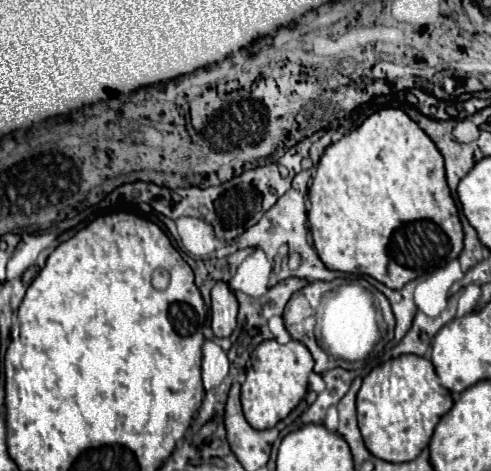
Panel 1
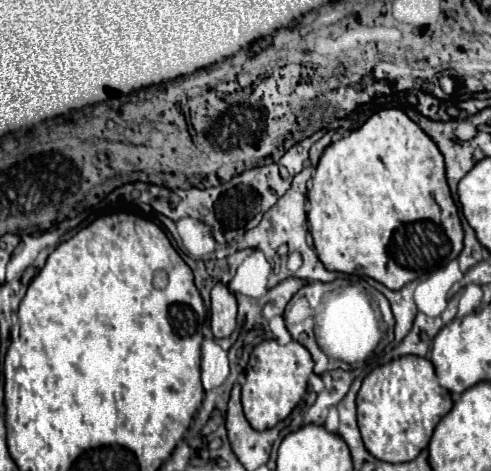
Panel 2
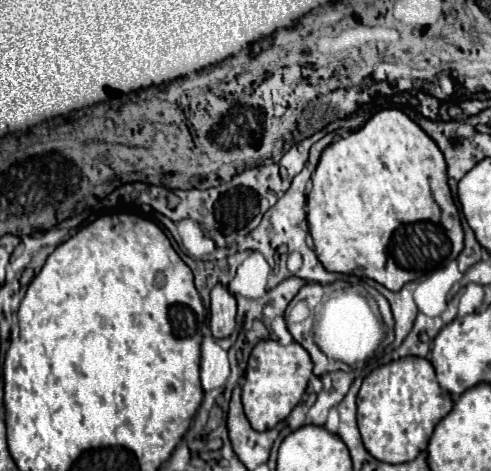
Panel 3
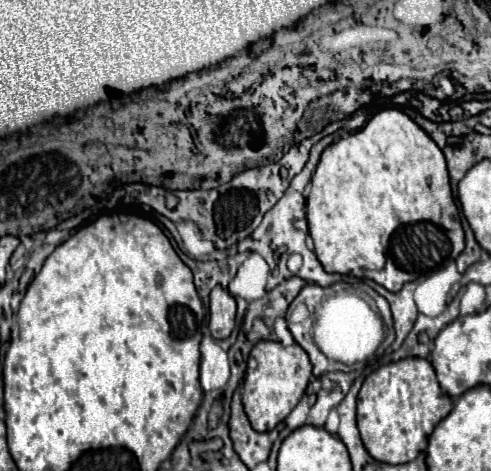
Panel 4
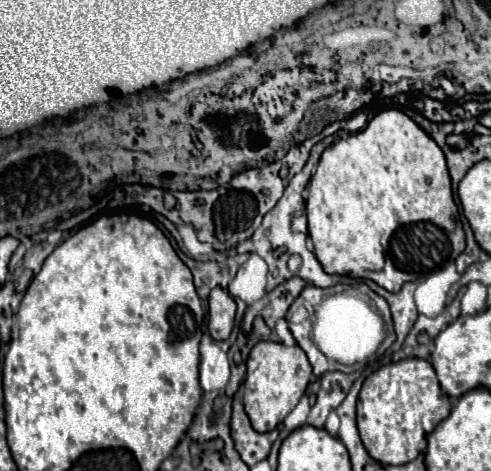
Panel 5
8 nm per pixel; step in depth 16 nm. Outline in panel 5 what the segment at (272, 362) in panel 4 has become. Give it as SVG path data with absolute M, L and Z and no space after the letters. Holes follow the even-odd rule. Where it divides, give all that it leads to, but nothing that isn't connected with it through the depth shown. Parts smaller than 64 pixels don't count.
M258 342L252 350L250 356L246 360L246 380L242 386L242 402L244 402L244 410L248 414L248 418L252 420L252 428L256 428L256 432L270 432L274 430L298 404L298 400L304 396L308 382L312 376L312 366L304 354L304 350L300 346L284 346L278 342Z

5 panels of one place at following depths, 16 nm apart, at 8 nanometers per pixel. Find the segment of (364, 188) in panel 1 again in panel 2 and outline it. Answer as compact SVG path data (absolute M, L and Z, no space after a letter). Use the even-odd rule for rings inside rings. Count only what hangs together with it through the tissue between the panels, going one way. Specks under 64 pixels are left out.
M396 108L376 112L360 128L324 150L312 176L308 202L308 230L324 268L330 272L368 276L390 290L400 290L412 280L430 276L456 260L464 248L464 232L448 188L444 156L434 140Z

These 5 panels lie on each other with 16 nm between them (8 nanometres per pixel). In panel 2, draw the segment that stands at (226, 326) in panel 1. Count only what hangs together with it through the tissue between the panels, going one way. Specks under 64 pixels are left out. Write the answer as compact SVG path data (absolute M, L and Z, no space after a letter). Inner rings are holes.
M216 284L212 288L212 304L210 304L210 328L214 338L228 338L236 326L236 298L224 286Z

